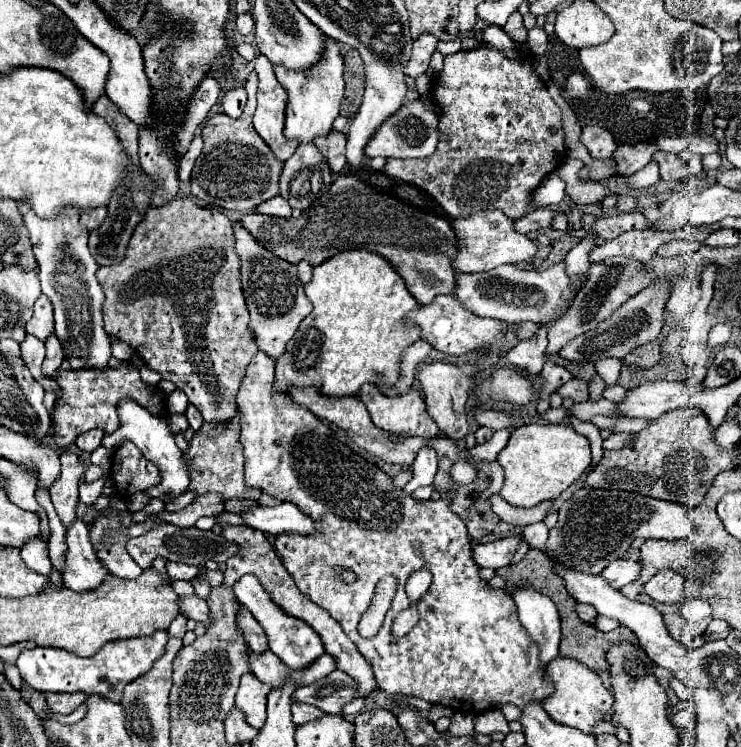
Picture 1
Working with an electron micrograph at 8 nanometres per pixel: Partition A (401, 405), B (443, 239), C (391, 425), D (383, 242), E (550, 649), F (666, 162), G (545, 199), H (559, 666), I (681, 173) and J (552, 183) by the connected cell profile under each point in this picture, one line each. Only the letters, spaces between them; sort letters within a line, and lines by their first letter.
A C
B D
E
F I
G J
H

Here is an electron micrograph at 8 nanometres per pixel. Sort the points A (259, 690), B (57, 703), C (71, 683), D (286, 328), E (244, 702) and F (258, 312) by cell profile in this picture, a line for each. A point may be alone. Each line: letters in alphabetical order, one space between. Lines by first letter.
A E
B
C
D F

